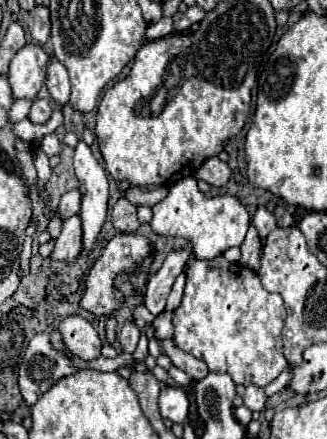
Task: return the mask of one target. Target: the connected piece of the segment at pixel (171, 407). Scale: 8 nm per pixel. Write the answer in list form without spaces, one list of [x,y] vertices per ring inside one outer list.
[[[179,387],[161,389],[159,409],[161,409],[161,417],[165,417],[173,423],[183,423],[187,419],[187,409],[189,409],[189,401],[187,401],[185,391]]]

